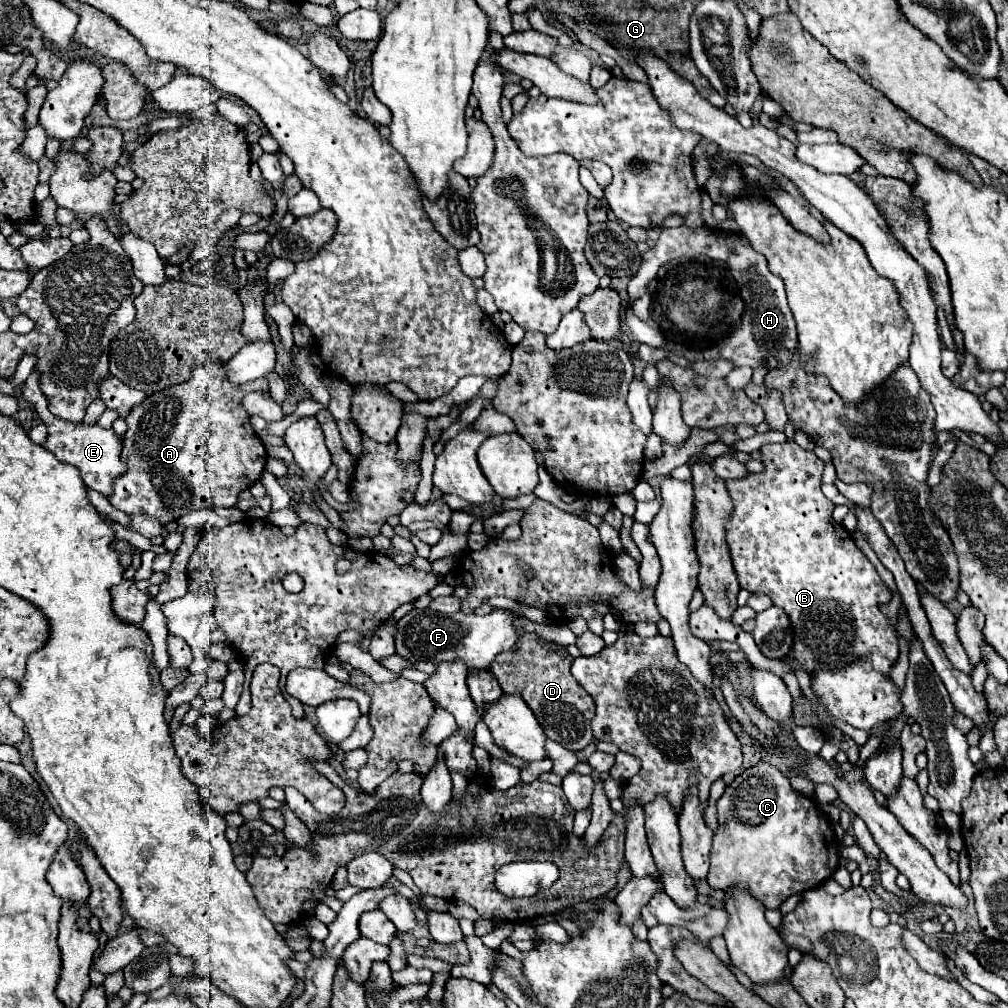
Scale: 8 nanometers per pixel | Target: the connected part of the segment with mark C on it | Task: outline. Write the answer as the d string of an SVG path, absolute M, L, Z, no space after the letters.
M757 764L739 774L717 800L719 828L713 834L711 870L707 882L713 890L727 892L729 888L743 886L765 908L779 908L789 896L811 890L823 884L839 866L839 840L831 830L827 816L807 796L795 792L789 780L771 764Z

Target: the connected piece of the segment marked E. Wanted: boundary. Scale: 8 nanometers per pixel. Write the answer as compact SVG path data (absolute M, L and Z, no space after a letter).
M31 372L31 376L27 378L27 382L23 384L21 392L23 392L23 398L31 404L35 404L35 410L39 414L39 418L45 422L47 426L47 432L49 432L49 438L45 440L45 448L49 448L49 452L53 452L59 460L67 462L67 464L73 464L79 472L81 472L81 478L83 482L101 492L103 496L109 496L111 494L111 480L115 476L119 476L119 472L123 472L123 462L119 460L119 452L121 452L121 440L113 434L113 430L105 430L101 426L95 426L95 424L73 424L69 420L63 420L63 418L57 418L53 416L49 410L47 410L47 398L43 396L39 384L37 384L37 378L39 374L37 372Z

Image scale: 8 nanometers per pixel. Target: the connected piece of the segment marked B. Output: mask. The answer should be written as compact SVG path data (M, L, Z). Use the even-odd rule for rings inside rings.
M797 442L785 444L763 444L761 446L761 462L765 466L763 472L747 476L739 480L725 480L727 492L733 500L733 512L727 520L727 544L731 550L731 560L739 578L741 588L757 594L767 594L775 606L783 608L789 616L793 630L793 646L787 654L787 660L769 659L765 657L756 645L752 634L741 630L729 620L717 618L711 608L701 606L697 612L691 612L691 630L695 636L711 642L711 640L726 640L736 642L745 652L747 660L757 670L773 672L783 678L785 674L797 676L795 664L799 664L807 674L815 674L823 670L823 662L829 662L833 670L845 668L851 662L871 662L873 670L889 676L891 668L899 658L899 634L887 616L879 610L877 604L889 602L891 592L879 578L873 564L867 556L855 546L851 532L837 524L831 518L835 504L825 498L821 492L821 474L823 462L815 456L815 452L803 450Z

